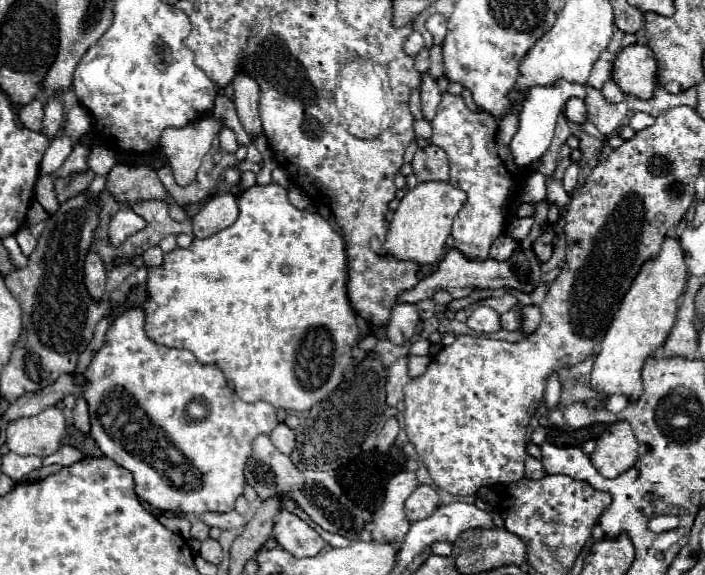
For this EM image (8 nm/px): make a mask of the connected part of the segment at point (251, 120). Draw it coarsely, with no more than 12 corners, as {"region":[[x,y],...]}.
{"region":[[243,72],[233,80],[235,108],[247,134],[261,134],[259,84]]}

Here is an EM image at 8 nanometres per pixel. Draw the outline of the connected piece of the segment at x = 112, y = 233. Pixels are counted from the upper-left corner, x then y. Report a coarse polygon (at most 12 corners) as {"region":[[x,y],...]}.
{"region":[[119,210],[109,224],[109,240],[119,246],[145,226],[133,210]]}

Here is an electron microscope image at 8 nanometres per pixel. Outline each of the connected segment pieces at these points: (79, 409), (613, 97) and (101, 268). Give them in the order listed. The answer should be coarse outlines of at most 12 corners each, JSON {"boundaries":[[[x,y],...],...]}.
{"boundaries":[[[85,398],[73,408],[75,428],[89,434],[89,414]],[[613,80],[601,88],[607,102],[623,102],[627,94]],[[101,256],[85,258],[85,286],[93,300],[105,292],[107,268]]]}

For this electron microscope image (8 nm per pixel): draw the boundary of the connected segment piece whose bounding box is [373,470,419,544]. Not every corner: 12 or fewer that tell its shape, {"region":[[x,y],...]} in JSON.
{"region":[[415,472],[387,484],[373,518],[373,540],[399,544],[409,532],[405,500],[419,486]]}

